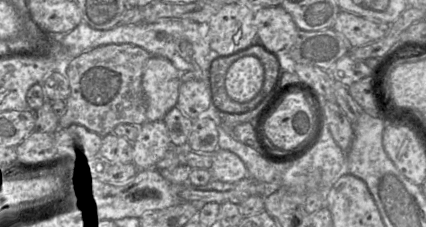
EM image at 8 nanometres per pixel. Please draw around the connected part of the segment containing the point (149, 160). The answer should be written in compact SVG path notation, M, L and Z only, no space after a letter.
M146 121L132 142L132 163L141 169L155 169L157 162L170 149L171 141L165 123Z

